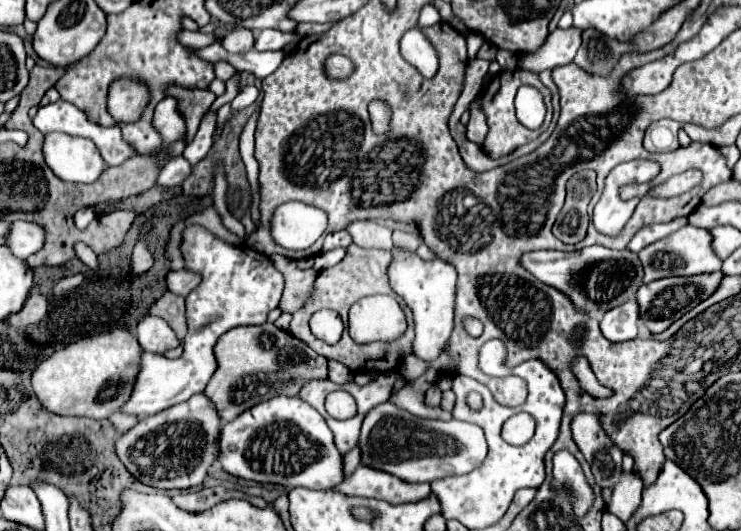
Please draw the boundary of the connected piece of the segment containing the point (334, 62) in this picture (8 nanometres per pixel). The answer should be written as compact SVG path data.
M331 55L331 59L327 59L327 73L335 79L343 79L353 71L353 63L349 63L349 59L339 57L339 55Z

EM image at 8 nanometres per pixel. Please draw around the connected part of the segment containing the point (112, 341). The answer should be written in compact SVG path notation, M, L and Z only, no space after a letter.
M113 329L101 335L83 337L55 351L33 371L33 391L43 407L57 415L85 415L91 419L107 419L121 411L129 401L139 367L143 347L129 329Z

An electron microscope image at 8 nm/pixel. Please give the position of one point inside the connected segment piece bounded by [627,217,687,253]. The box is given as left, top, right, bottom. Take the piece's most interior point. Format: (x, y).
(647, 235)

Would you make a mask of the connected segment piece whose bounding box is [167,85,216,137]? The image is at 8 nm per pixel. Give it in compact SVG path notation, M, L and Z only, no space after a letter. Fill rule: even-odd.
M171 85L167 94L177 99L177 109L185 119L189 135L193 137L199 129L202 117L216 99L215 94L209 90L188 90L176 85Z

